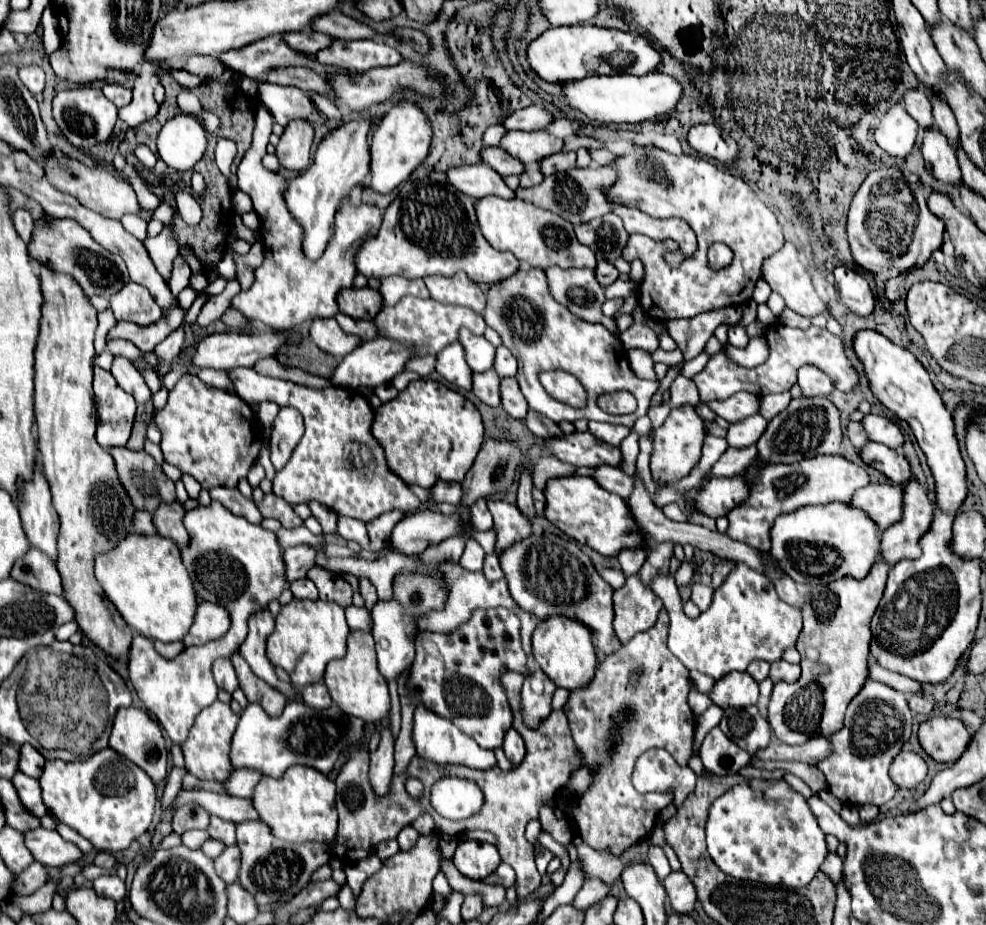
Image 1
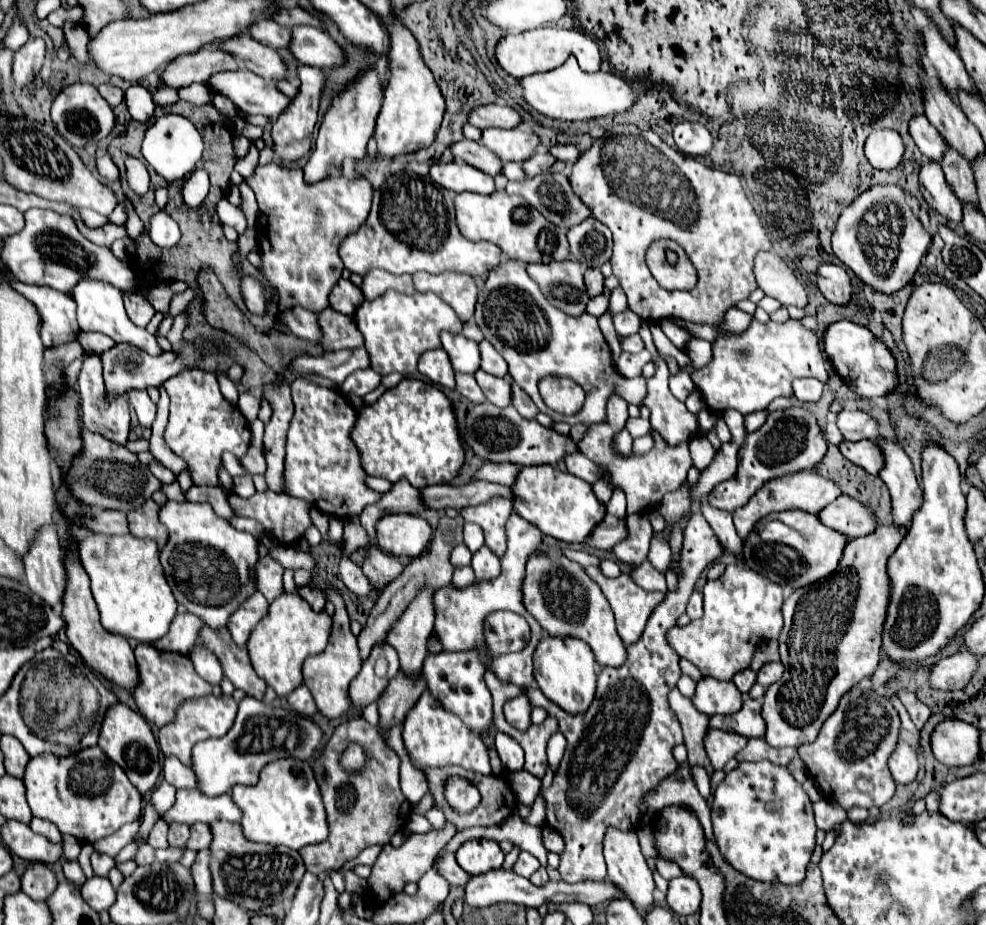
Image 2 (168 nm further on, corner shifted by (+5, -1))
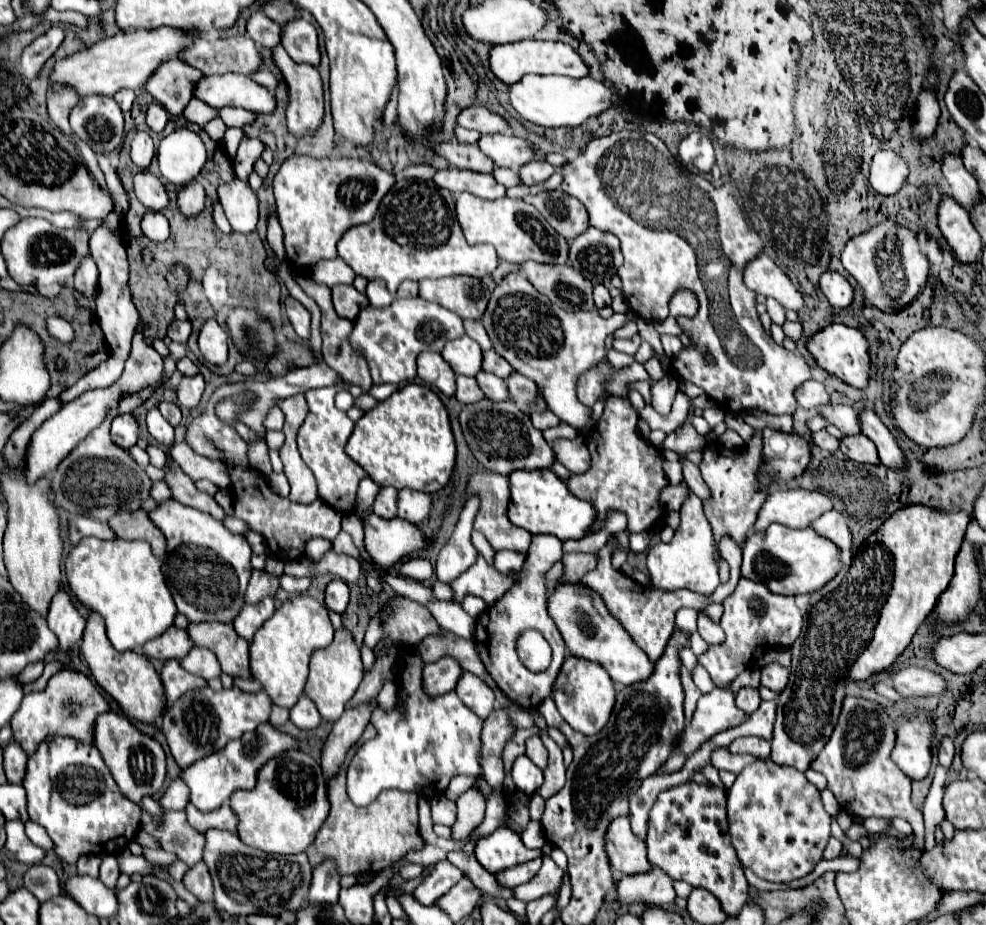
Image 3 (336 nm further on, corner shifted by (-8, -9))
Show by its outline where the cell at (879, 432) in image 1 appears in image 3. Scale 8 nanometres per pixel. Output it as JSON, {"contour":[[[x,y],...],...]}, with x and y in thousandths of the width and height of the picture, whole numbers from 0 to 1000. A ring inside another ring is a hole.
{"contour":[[[850,437],[850,439],[836,439],[832,443],[834,450],[838,450],[838,454],[842,458],[846,458],[848,463],[854,465],[854,469],[872,469],[872,452],[868,448],[868,443],[862,443],[864,439],[858,437]]]}

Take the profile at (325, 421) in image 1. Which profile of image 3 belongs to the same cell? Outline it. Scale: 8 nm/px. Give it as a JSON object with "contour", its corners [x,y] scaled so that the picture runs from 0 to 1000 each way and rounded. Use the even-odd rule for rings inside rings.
{"contour":[[[335,417],[335,419],[323,419],[323,422],[310,424],[314,445],[302,467],[302,486],[306,497],[316,508],[323,521],[323,538],[349,558],[349,556],[361,556],[361,549],[359,549],[361,532],[363,532],[365,519],[371,517],[371,510],[349,486],[359,465],[359,456],[353,452],[351,445],[339,439],[339,428],[343,422],[345,417]]]}

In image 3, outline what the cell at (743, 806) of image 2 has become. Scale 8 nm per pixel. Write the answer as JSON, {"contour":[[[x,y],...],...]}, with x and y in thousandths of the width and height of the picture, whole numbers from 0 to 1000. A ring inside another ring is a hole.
{"contour":[[[781,819],[757,828],[738,856],[738,897],[742,904],[742,915],[746,917],[751,932],[769,949],[779,954],[797,956],[819,947],[834,930],[834,921],[842,906],[842,889],[844,884],[836,876],[828,850],[824,850],[811,832],[805,832],[803,828],[791,828]]]}

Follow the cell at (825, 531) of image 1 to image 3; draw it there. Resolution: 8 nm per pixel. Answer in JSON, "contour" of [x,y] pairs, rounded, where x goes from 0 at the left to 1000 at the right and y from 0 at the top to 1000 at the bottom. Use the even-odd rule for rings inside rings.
{"contour":[[[781,566],[775,575],[765,575],[753,590],[753,623],[777,631],[785,642],[824,642],[842,629],[852,612],[852,595],[846,586],[824,571],[805,573],[793,566]]]}

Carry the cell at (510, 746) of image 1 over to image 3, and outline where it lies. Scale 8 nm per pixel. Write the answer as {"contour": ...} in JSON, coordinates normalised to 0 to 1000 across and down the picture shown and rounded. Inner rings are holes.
{"contour":[[[529,815],[521,822],[519,841],[521,841],[523,852],[527,852],[533,858],[542,858],[542,854],[552,845],[550,832],[546,828],[542,828],[542,824],[533,815]]]}

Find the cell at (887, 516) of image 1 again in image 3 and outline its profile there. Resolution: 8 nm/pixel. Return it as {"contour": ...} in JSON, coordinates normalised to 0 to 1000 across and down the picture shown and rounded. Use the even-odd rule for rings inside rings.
{"contour":[[[842,551],[842,554],[834,556],[828,564],[824,564],[824,571],[830,577],[842,582],[852,595],[860,595],[860,592],[866,590],[864,573],[860,571],[856,556],[850,554],[850,551]]]}

